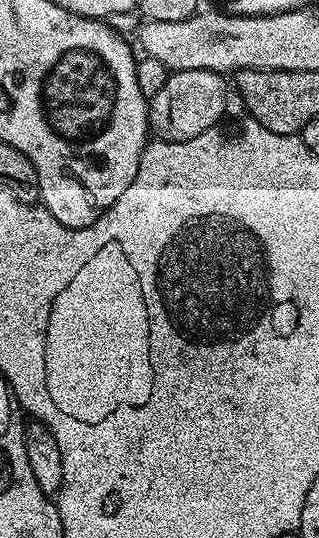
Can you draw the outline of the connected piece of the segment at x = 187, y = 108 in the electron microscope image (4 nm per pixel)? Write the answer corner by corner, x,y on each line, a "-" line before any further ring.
205,69
168,74
165,85
149,99
147,122
150,130
169,143
180,143
212,130
227,107
227,83
223,79
226,78
220,72

